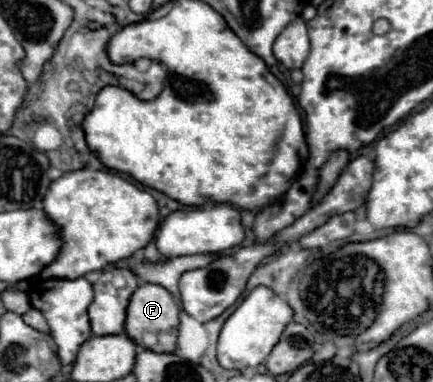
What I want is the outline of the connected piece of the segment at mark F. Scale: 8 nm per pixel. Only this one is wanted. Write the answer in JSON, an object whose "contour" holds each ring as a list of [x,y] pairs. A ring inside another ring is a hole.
{"contour":[[[142,283],[134,295],[130,297],[130,303],[126,307],[126,335],[130,339],[134,339],[138,345],[152,349],[156,353],[174,353],[176,349],[176,337],[178,337],[178,315],[180,309],[174,303],[174,297],[170,291],[166,291],[162,285],[154,285],[154,283]],[[144,333],[150,333],[150,341],[146,341]]]}

